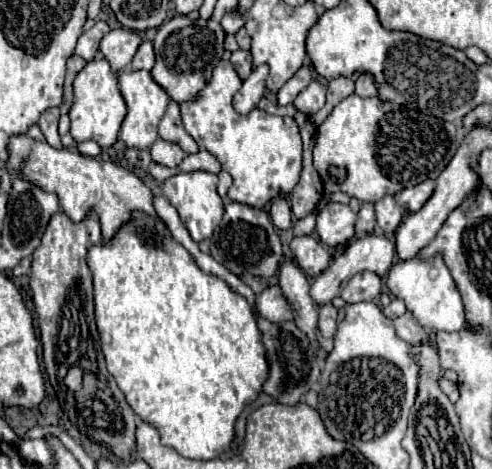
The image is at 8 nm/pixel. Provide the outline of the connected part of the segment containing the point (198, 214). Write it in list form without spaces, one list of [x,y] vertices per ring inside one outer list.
[[[188,172],[188,174],[176,174],[172,178],[168,178],[162,184],[162,192],[164,196],[170,200],[170,204],[178,210],[182,224],[186,226],[188,234],[192,236],[194,242],[212,238],[214,228],[218,226],[218,222],[222,220],[224,214],[224,206],[222,206],[222,198],[216,192],[218,186],[218,176],[208,174],[208,172]]]

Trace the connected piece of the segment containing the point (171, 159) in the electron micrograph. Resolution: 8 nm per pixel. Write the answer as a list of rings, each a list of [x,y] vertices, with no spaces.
[[[158,138],[152,148],[150,148],[150,154],[152,154],[152,160],[162,164],[162,166],[168,166],[168,168],[176,168],[182,160],[184,160],[184,152],[178,144],[172,144],[172,142],[166,142],[162,138]]]

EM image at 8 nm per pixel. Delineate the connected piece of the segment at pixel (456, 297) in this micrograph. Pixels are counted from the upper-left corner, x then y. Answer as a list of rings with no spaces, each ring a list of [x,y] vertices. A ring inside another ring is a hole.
[[[440,254],[428,260],[422,260],[420,256],[414,256],[410,260],[398,260],[386,276],[386,286],[396,298],[402,298],[406,302],[406,308],[428,332],[458,332],[466,326],[460,292]]]

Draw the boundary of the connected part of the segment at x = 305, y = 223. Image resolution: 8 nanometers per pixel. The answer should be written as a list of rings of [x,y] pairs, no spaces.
[[[316,212],[308,214],[306,218],[294,224],[294,236],[310,236],[314,232],[314,226],[316,226]]]

